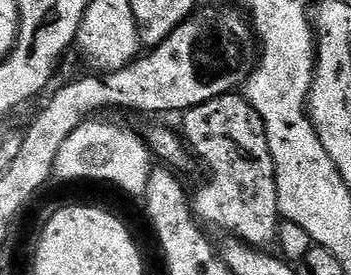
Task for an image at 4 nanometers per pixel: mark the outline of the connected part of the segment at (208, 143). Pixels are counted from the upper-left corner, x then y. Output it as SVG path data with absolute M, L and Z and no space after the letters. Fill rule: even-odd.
M230 93L227 95L220 95L211 101L203 101L203 105L195 105L190 111L184 112L181 126L179 131L183 136L188 148L193 152L194 156L199 160L203 166L209 170L209 180L198 189L197 192L193 191L191 195L191 202L193 204L193 214L202 224L208 225L210 223L213 227L218 227L221 231L226 231L229 237L234 240L246 243L249 247L256 247L258 249L269 249L277 242L277 228L279 226L279 216L281 210L279 209L279 197L277 196L277 178L275 177L275 161L271 157L271 145L267 145L267 133L263 125L263 117L259 117L256 109L249 104L248 98L241 93Z

